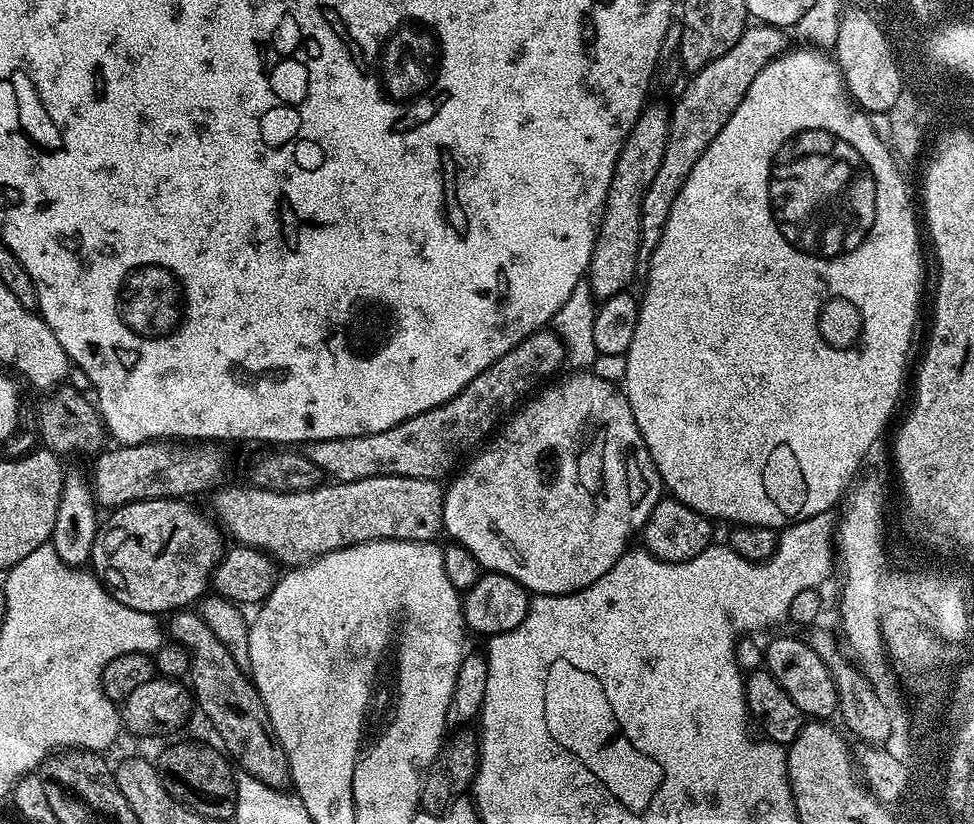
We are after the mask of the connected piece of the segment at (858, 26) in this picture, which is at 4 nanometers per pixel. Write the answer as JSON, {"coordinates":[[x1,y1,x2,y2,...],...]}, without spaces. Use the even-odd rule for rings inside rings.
{"coordinates":[[853,13,847,19,840,18,834,49,835,62,853,100,869,114,886,114,890,111,898,96,904,92,904,84,897,79,896,68,892,65,883,36,873,28,868,17]]}

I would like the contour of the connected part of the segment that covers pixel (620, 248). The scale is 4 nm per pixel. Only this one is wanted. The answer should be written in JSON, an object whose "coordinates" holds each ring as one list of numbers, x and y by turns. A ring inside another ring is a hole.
{"coordinates":[[649,103,640,117,634,122,632,132,626,138,622,150,618,154,618,162,614,166,614,178,610,182,610,190,604,207,604,217,600,223,600,233,596,236,596,245,592,251,592,261,588,264,586,279,592,284,592,293,596,298,616,296,629,287,628,283,636,276,636,264,640,255,640,219,642,218,642,198,646,190,650,190,650,182,658,174,658,166,662,163,664,147,667,144,669,109,660,104]]}

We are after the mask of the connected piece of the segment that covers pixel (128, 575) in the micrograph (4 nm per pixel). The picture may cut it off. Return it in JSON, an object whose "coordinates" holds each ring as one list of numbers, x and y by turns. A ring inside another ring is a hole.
{"coordinates":[[182,498,146,499,109,513,110,518,96,531,90,564,96,578,116,601,142,613,164,616,195,605,205,595,226,543,221,527,190,504,193,503]]}

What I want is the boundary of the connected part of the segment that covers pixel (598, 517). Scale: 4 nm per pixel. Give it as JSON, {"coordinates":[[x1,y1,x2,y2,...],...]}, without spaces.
{"coordinates":[[588,370,577,371,570,375,572,376,566,377,565,380,557,379,555,382,549,383,539,395,532,398,537,398,537,400,529,399,503,425,505,428,502,429,503,427,501,427,487,441,487,444,489,443,488,448,481,447,463,465,463,468,465,467,464,473,444,492,443,531,445,533,448,531,452,535,449,537,455,543,461,544,466,550,470,550,470,554,474,554,474,558,478,558,481,569,506,574,517,580,523,588,527,588,529,593,545,596,562,596,565,592,577,592,594,582,598,582,598,578,602,578,602,574,606,574,606,570,610,570,620,561,621,556,629,551,631,544,628,543,631,542,632,535,635,532,637,535,643,529,644,524,650,518,651,511,654,510,662,497,662,485,656,463,650,458,646,442,634,422,634,414,630,410,623,391,615,383,604,381]]}

